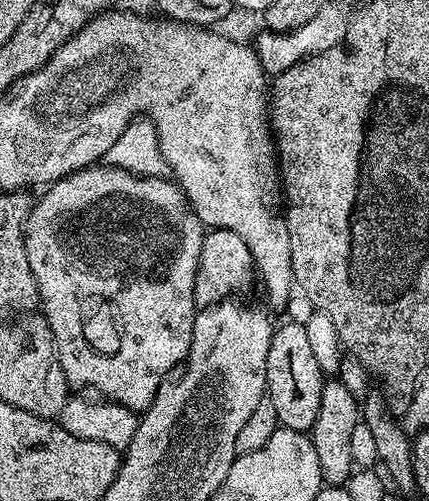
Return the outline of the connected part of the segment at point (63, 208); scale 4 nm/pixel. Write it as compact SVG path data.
M93 165L84 171L75 171L73 175L59 179L44 193L45 195L37 203L35 200L31 204L28 219L24 222L24 244L26 261L36 282L36 291L40 294L39 306L42 308L45 321L48 322L52 343L56 346L56 362L60 365L60 371L73 388L93 387L100 394L97 396L113 403L121 403L131 411L143 413L154 401L158 389L164 386L169 376L188 357L194 321L198 314L194 297L194 277L198 273L198 257L202 253L206 228L189 207L183 191L168 177L131 175L130 172L111 165Z

